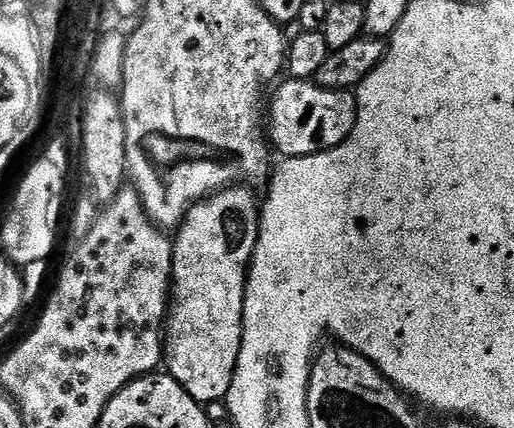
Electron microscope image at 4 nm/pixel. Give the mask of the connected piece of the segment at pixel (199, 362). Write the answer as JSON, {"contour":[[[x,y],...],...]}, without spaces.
{"contour":[[[240,183],[217,188],[187,206],[172,241],[170,312],[162,361],[168,376],[205,407],[227,398],[242,347],[244,288],[262,212],[258,197],[256,201],[255,195],[243,187],[248,188]]]}

